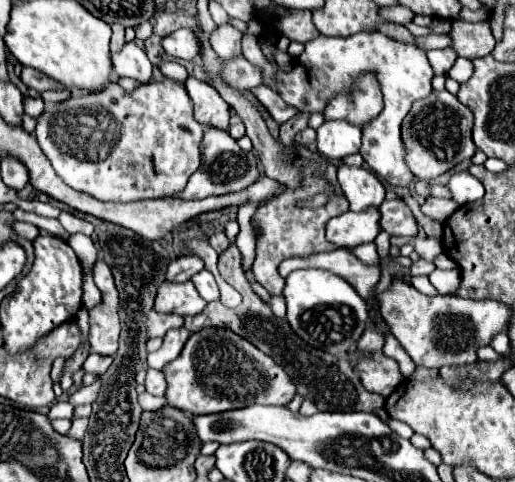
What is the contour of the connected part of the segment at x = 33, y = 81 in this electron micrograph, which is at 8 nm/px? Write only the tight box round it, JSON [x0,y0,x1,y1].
[21,68,59,92]

